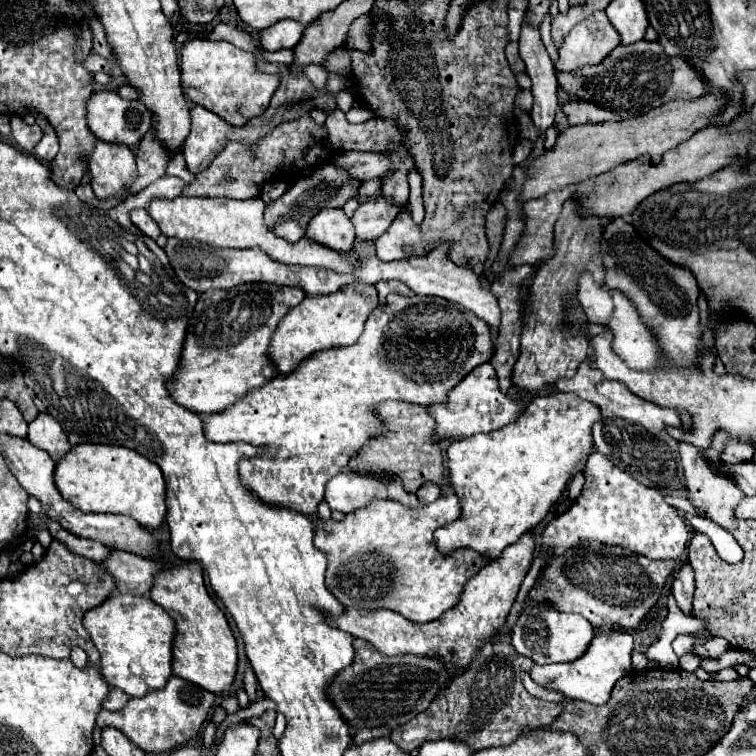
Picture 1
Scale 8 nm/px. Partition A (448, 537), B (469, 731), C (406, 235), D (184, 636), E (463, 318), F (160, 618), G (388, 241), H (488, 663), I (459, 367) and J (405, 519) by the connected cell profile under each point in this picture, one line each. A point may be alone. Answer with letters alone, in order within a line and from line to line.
A
B H
C G
D
E I
F
J

